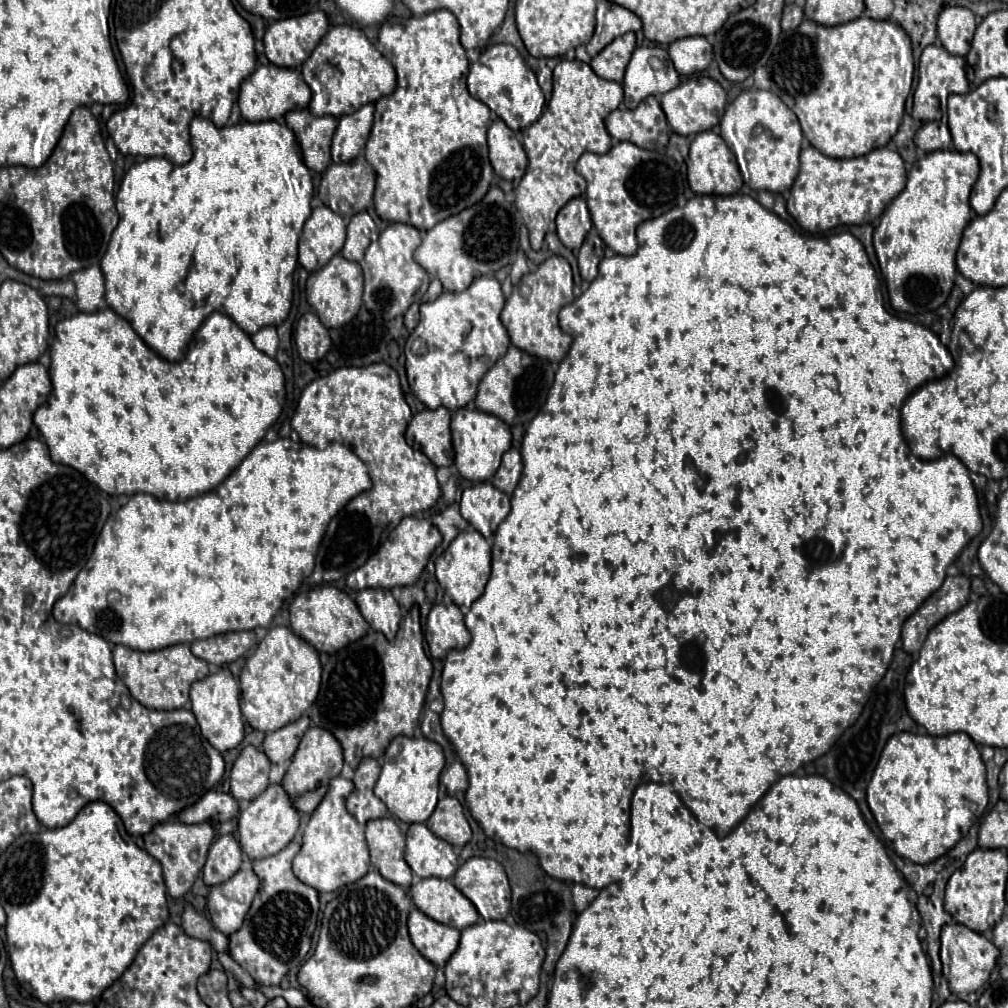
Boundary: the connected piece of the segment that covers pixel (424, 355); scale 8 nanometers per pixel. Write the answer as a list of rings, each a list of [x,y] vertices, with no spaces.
[[[489,275],[477,277],[471,283],[471,287],[467,287],[461,293],[445,291],[435,301],[421,303],[419,325],[413,329],[405,345],[407,379],[421,403],[425,403],[429,409],[437,409],[437,407],[461,409],[475,399],[479,381],[495,365],[495,361],[507,353],[509,347],[509,335],[499,319],[503,305],[505,305],[505,295],[501,291],[501,283]]]

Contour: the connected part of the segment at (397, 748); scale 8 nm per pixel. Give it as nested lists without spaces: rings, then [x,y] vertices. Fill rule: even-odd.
[[[395,737],[385,755],[379,781],[375,785],[375,795],[387,805],[389,813],[407,823],[425,823],[437,805],[439,793],[439,775],[445,767],[445,757],[441,747],[435,741],[425,737]]]

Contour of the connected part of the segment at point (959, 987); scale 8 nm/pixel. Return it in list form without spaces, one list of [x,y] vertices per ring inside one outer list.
[[[949,923],[943,927],[941,931],[941,947],[947,945],[951,963],[949,963],[949,989],[953,995],[957,995],[959,999],[965,999],[969,993],[977,991],[991,975],[993,967],[997,965],[999,959],[999,949],[985,939],[981,933],[971,931],[969,927],[961,925],[961,923]]]

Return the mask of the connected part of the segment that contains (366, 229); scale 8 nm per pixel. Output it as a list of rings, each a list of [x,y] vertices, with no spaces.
[[[366,211],[356,214],[347,225],[347,237],[341,255],[349,261],[361,261],[365,249],[372,241],[371,232],[376,229],[374,220]]]

